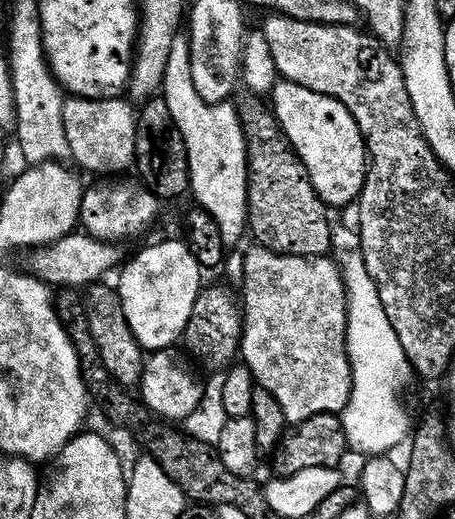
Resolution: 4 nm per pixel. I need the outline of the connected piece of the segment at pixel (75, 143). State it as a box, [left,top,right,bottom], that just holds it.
[62,98,137,172]

